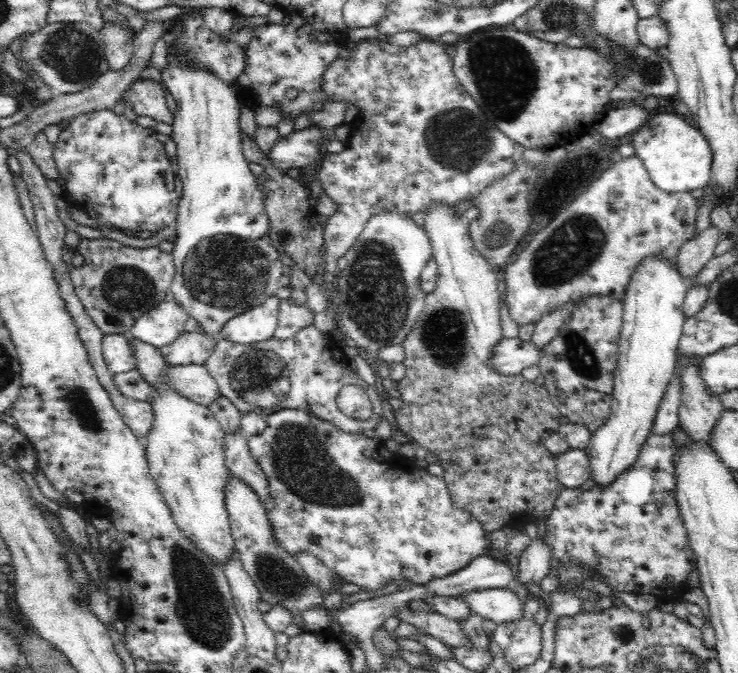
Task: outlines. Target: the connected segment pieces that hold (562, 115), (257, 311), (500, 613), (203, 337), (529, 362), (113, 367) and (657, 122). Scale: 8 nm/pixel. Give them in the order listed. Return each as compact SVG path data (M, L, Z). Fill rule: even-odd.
M511 24L506 25L506 28L494 28L494 30L488 30L488 32L482 32L482 34L476 34L476 32L474 31L474 34L470 33L470 36L464 42L460 42L456 46L455 53L451 57L452 72L459 85L474 99L474 102L480 107L480 110L484 111L487 119L491 120L493 125L498 130L501 130L508 138L511 138L525 149L546 149L551 146L575 146L578 138L582 138L584 134L589 134L590 130L593 129L597 114L603 113L612 105L612 102L608 98L608 93L616 86L616 82L614 77L612 77L610 66L608 66L608 63L604 61L604 57L596 49L592 49L592 47L570 47L565 42L554 44L541 40L524 31L518 32L518 30L512 28Z
M270 296L259 306L228 320L222 327L221 338L236 344L254 344L274 337L280 312L280 299Z
M509 588L472 590L460 594L458 598L466 601L474 614L497 625L522 618L523 600Z
M200 331L184 332L172 344L162 346L160 354L169 366L204 365L216 341Z
M503 337L492 348L488 365L504 376L520 375L524 368L539 364L540 352L541 349L535 347L531 341L520 340L520 337Z
M105 334L102 345L103 359L112 374L128 372L135 368L135 356L124 334Z
M658 114L648 118L646 124L632 134L630 143L659 190L665 193L690 193L710 184L712 149L698 127L682 116Z

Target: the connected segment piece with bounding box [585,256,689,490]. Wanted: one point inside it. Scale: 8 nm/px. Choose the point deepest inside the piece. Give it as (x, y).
(653, 318)

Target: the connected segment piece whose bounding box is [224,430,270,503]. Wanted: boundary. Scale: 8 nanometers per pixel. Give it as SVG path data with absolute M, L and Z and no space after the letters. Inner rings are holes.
M238 430L238 432L225 432L224 439L224 458L229 473L252 488L264 503L264 500L267 500L270 496L268 479L260 465L250 455L248 439L243 437L241 430Z

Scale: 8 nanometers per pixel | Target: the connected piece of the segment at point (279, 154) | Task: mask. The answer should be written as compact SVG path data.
M318 125L299 131L294 130L287 137L278 140L266 156L278 170L294 173L301 167L308 167L316 161L316 156L321 153L318 144L322 142L324 132L326 129L321 129Z

